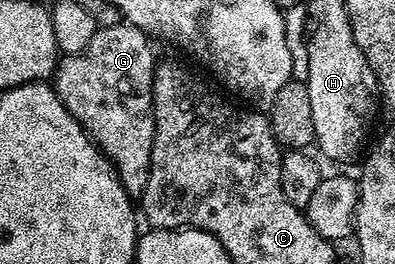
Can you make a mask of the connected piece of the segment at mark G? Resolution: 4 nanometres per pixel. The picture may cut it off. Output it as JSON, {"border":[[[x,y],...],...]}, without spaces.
{"border":[[[122,21],[119,25],[102,27],[91,39],[91,45],[78,55],[66,55],[58,62],[52,76],[51,86],[57,90],[59,101],[79,121],[79,125],[89,134],[97,148],[108,157],[113,168],[117,170],[121,184],[130,196],[140,196],[147,185],[149,162],[153,148],[153,47],[150,36],[138,27]]]}

